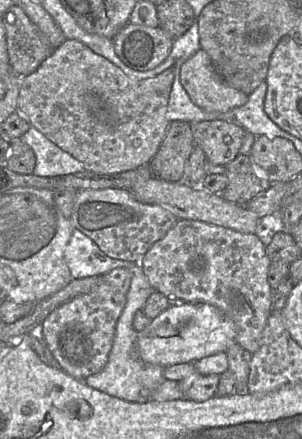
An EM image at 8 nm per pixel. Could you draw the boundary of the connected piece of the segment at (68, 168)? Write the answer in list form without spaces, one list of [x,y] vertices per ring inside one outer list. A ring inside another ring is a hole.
[[[30,125],[22,139],[36,158],[33,174],[53,178],[86,171],[80,161],[59,148],[34,126]]]

